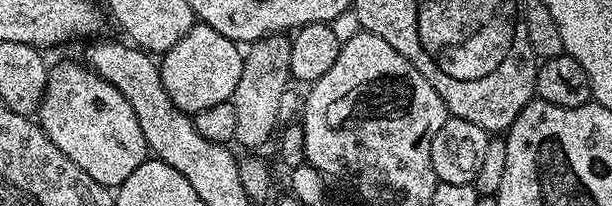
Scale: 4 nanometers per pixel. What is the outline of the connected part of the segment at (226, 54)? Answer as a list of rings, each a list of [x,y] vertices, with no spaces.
[[[196,23],[185,39],[177,39],[171,50],[162,54],[158,62],[161,83],[169,99],[182,113],[200,113],[205,111],[205,107],[231,100],[237,79],[241,79],[243,55],[244,50],[236,42],[225,39],[221,31],[213,31],[213,27]]]

